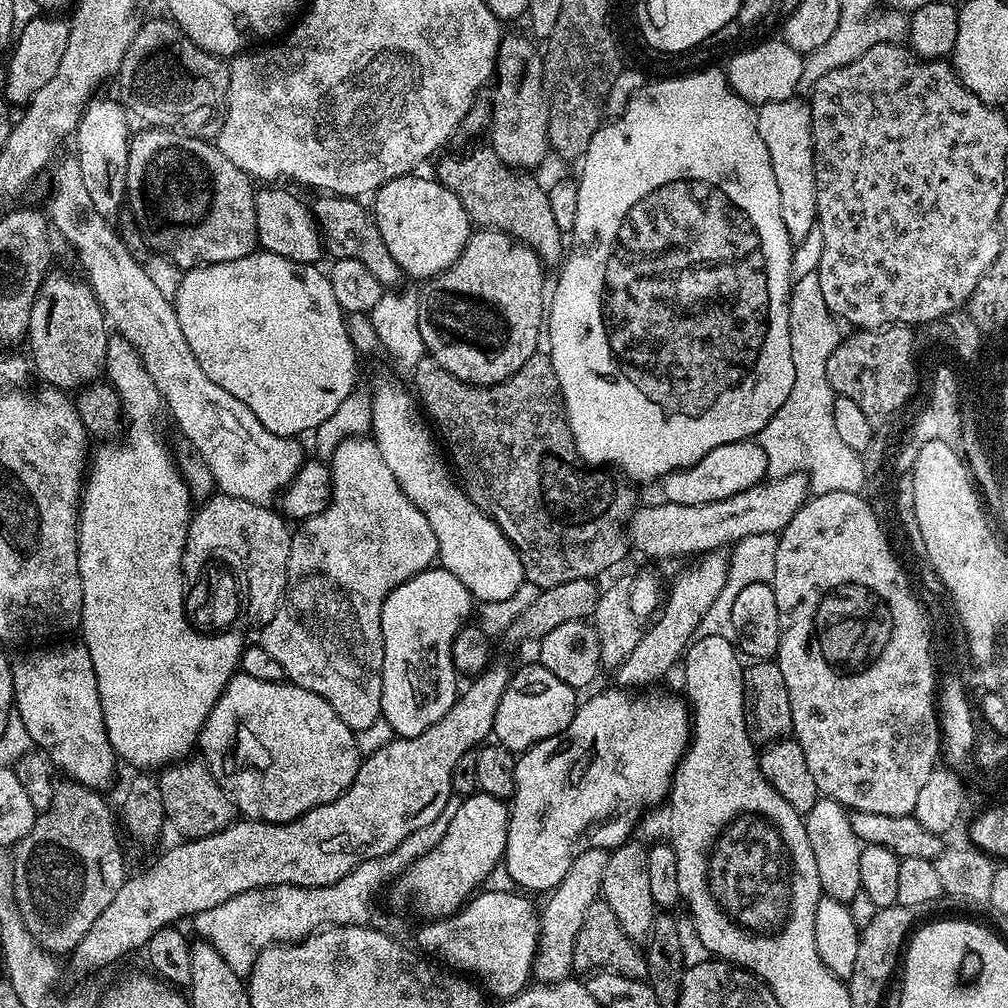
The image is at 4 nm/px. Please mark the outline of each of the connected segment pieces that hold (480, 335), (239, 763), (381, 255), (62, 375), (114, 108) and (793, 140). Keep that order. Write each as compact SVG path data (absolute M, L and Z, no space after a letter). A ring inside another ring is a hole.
M480 228L473 231L472 235L468 237L462 254L458 254L456 261L446 271L439 272L436 276L427 277L423 281L424 289L419 289L417 298L418 328L421 330L425 353L446 370L450 370L450 374L454 374L460 380L465 380L467 384L497 384L506 378L510 378L537 352L538 330L546 320L544 272L546 272L546 268L545 265L540 263L540 255L532 248L526 247L520 240L515 240L513 236L508 236L506 233L501 232L499 228Z
M237 674L230 678L218 702L210 710L198 741L202 759L224 787L237 813L250 820L285 824L298 819L310 809L334 802L356 781L362 751L356 745L357 733L318 694L291 682L262 682Z
M320 194L316 201L311 201L312 215L320 225L324 237L324 247L333 257L345 260L354 258L378 278L378 282L385 290L392 290L402 280L402 273L398 262L394 262L394 254L386 247L382 239L382 230L378 230L378 222L371 211L363 208L361 201L356 198L345 198L335 194Z
M56 274L44 279L26 337L26 344L32 347L31 363L35 371L36 368L40 371L44 382L61 390L76 390L97 383L106 372L109 339L109 321L88 283Z
M93 99L82 113L74 133L74 156L80 166L82 186L86 186L90 202L94 202L94 210L109 218L115 218L120 208L122 212L128 199L129 117L126 115L125 105L117 100Z
M793 98L782 102L766 102L756 108L756 125L766 150L770 150L770 162L774 166L774 182L778 182L778 198L782 202L782 220L793 242L806 238L816 223L816 171L812 153L812 105L807 99Z

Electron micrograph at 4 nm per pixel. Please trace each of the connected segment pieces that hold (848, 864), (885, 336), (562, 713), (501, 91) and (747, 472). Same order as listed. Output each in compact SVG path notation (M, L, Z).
M818 798L810 811L803 813L806 838L810 840L810 850L814 852L814 863L818 866L818 882L824 896L833 896L845 902L852 900L860 890L858 878L858 858L862 847L854 834L849 809L831 798Z
M881 328L879 330L856 330L853 336L845 335L828 359L830 386L837 396L850 398L866 414L873 418L888 416L896 412L912 396L916 388L916 350L917 345L910 341L906 329Z
M539 662L524 664L520 669L517 667L508 679L508 685L496 707L492 727L495 743L510 749L513 754L519 754L527 752L530 746L546 738L558 735L570 726L574 718L578 707L576 696L577 689L550 674L550 670L546 670L546 666Z
M505 35L501 39L494 73L496 93L490 99L490 146L513 170L536 170L550 156L544 62L538 48L536 52L536 44L525 36Z
M751 439L739 440L726 446L718 446L706 454L706 458L698 458L689 468L680 468L676 472L663 477L658 487L664 491L663 499L670 504L698 506L730 498L765 479L768 471L766 454L760 449L759 443Z

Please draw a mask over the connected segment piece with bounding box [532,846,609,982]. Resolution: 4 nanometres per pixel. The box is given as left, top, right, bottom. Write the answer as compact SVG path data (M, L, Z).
M588 846L582 854L574 858L568 869L561 875L556 888L547 893L548 901L538 912L538 931L536 933L536 953L532 963L532 976L540 982L567 980L573 975L572 955L574 942L578 938L578 930L582 928L582 918L586 918L586 910L600 896L602 874L606 870L609 849Z

